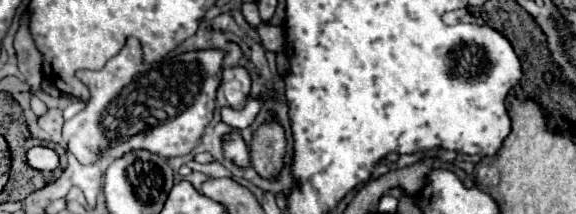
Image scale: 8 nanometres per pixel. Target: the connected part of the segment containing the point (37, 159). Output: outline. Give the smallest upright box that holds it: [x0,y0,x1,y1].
[27,146,59,170]

